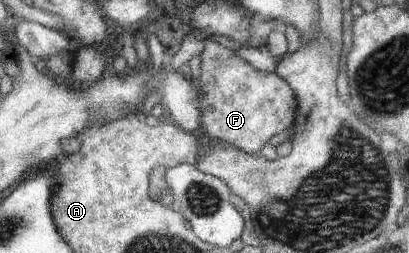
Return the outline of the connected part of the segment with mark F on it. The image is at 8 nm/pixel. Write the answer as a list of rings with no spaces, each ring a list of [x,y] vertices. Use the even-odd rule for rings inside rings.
[[[202,38],[204,50],[199,54],[201,59],[200,109],[202,112],[200,130],[217,141],[222,141],[248,155],[255,155],[269,142],[271,136],[295,125],[298,112],[298,101],[294,90],[277,73],[257,71],[251,64],[236,56],[217,42]]]

